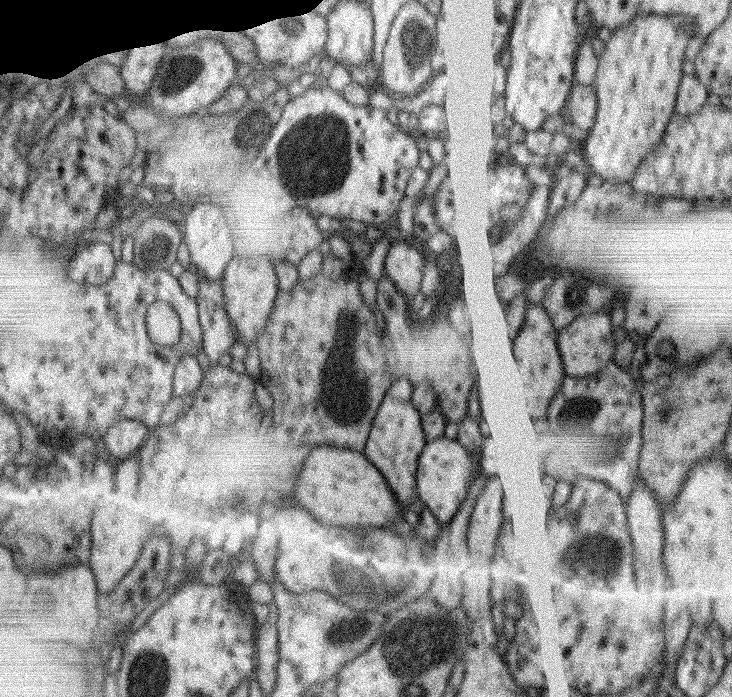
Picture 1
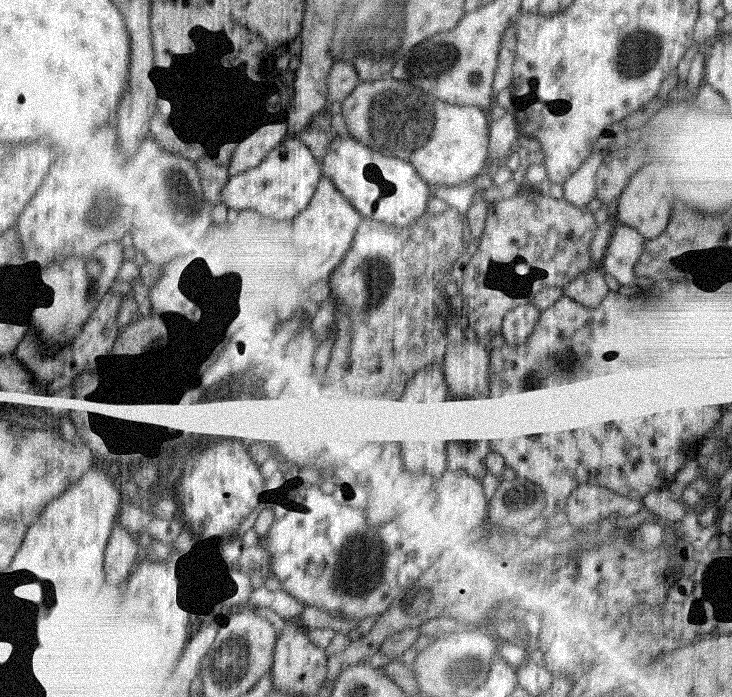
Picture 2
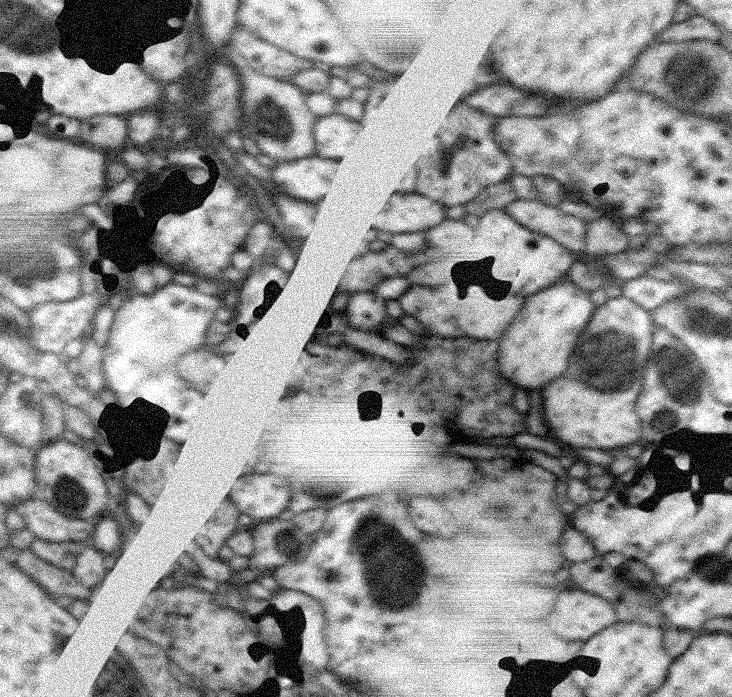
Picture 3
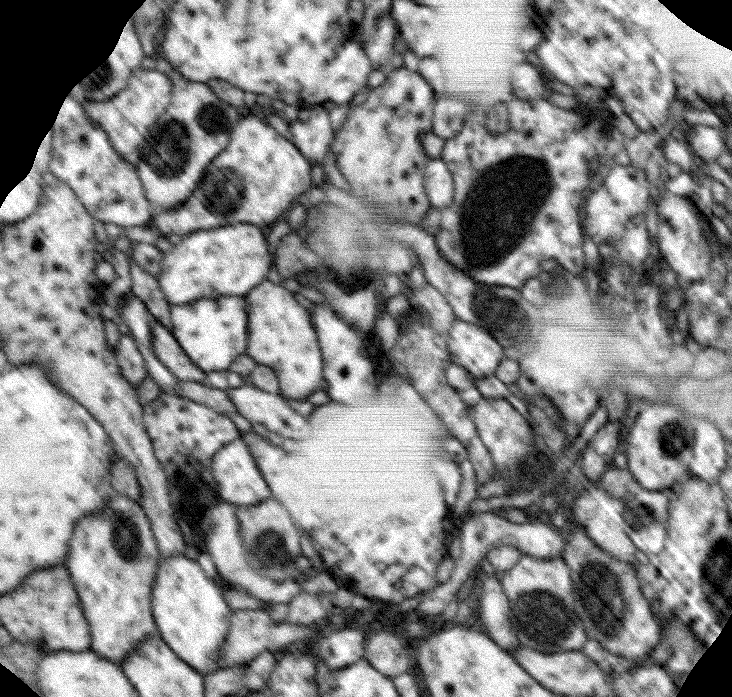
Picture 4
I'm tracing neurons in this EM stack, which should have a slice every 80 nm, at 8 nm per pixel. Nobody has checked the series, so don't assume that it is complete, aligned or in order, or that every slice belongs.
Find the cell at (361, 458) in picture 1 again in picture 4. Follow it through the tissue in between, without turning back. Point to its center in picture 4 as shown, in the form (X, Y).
(230, 260)

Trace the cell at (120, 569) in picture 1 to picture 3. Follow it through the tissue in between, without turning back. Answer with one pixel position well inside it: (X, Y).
(577, 616)

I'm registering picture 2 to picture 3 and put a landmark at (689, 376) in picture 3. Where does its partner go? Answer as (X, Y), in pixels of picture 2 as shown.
(435, 51)

